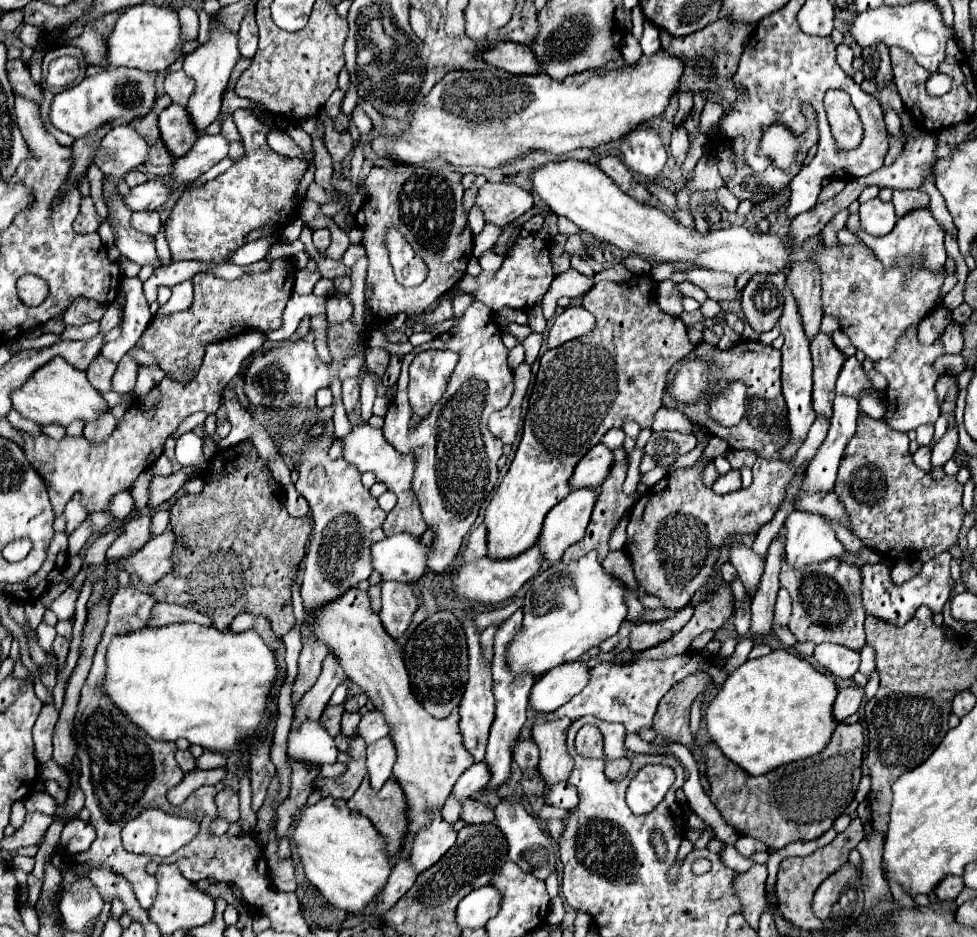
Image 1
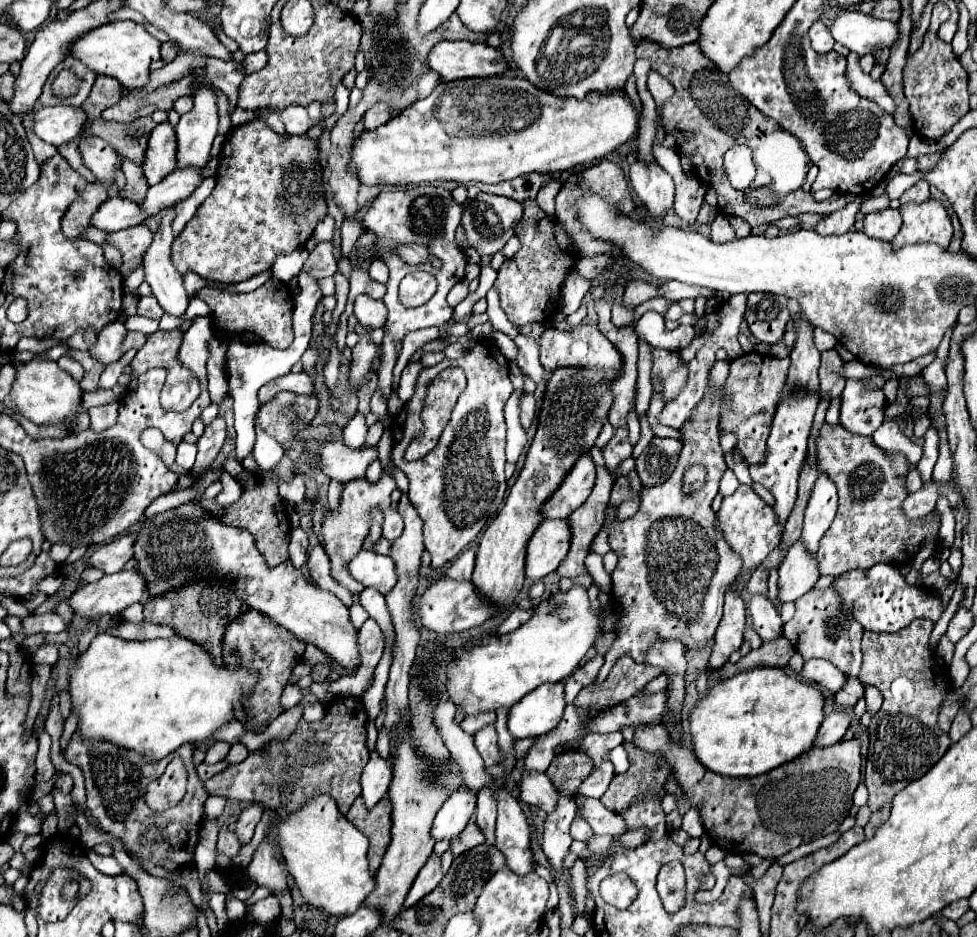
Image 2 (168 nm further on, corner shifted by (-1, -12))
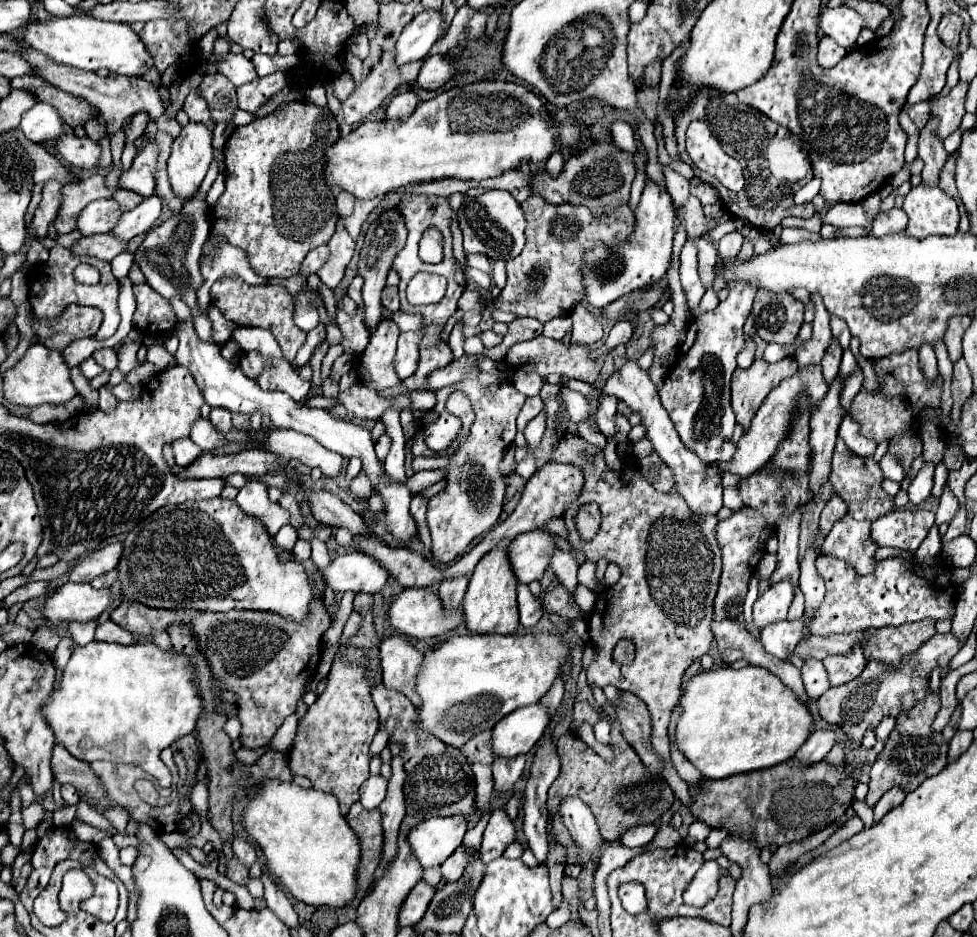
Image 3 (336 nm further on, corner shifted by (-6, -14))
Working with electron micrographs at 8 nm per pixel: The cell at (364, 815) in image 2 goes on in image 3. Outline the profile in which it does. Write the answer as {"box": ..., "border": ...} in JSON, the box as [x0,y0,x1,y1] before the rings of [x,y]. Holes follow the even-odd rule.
{"box":[345,802,383,908],"border":[[[361,802],[353,804],[349,814],[345,816],[349,826],[359,838],[361,844],[361,862],[359,862],[359,876],[357,876],[357,894],[355,900],[349,902],[351,908],[357,908],[363,896],[367,894],[367,888],[373,882],[375,868],[381,860],[381,848],[383,848],[383,830],[381,830],[381,814],[379,810],[365,810]]]}

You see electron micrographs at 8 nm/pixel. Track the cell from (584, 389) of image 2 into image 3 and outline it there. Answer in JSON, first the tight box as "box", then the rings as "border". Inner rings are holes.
{"box":[461,546,519,634],"border":[[[503,546],[491,550],[481,558],[473,576],[469,578],[469,588],[461,604],[465,626],[469,632],[477,634],[515,634],[519,628],[517,610],[517,580],[507,560],[507,550]]]}

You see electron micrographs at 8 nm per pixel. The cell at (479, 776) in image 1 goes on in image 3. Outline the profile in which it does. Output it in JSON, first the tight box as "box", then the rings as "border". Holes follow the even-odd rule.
{"box":[407,816,467,868],"border":[[[463,816],[455,818],[431,818],[413,826],[407,834],[407,842],[423,868],[441,866],[461,844],[467,832]]]}

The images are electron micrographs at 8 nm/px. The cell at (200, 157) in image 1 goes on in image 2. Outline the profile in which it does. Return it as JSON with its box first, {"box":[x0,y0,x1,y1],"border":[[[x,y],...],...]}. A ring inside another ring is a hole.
{"box":[142,168,202,216],"border":[[[178,168],[168,174],[160,184],[150,186],[142,208],[148,216],[154,216],[164,208],[172,208],[180,200],[186,200],[202,184],[202,180],[202,168]]]}

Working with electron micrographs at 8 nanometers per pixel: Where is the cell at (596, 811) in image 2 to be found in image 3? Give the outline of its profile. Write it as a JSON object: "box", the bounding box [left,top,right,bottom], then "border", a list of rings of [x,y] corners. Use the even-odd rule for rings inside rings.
{"box":[621,824,657,848],"border":[[[647,824],[647,826],[637,826],[637,828],[629,828],[627,832],[621,834],[621,844],[627,848],[637,848],[637,846],[645,846],[653,840],[657,832],[655,824]]]}

